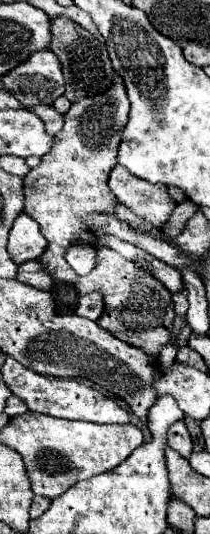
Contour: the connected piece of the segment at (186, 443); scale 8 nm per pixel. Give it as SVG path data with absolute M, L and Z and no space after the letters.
M177 420L175 424L171 424L171 428L167 430L167 444L177 450L183 458L189 458L193 444L191 444L191 436L187 432L185 420Z

